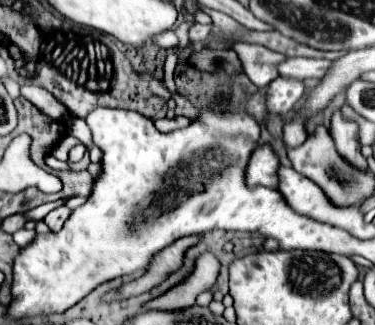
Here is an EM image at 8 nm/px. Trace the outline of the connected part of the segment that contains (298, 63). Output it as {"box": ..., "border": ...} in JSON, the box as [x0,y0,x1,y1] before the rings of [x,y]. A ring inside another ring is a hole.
{"box":[277,59,331,79],"border":[[[285,59],[277,65],[277,71],[279,71],[279,75],[293,75],[295,79],[307,79],[307,77],[321,79],[329,69],[327,65],[331,65],[331,61],[325,61],[325,59]]]}

